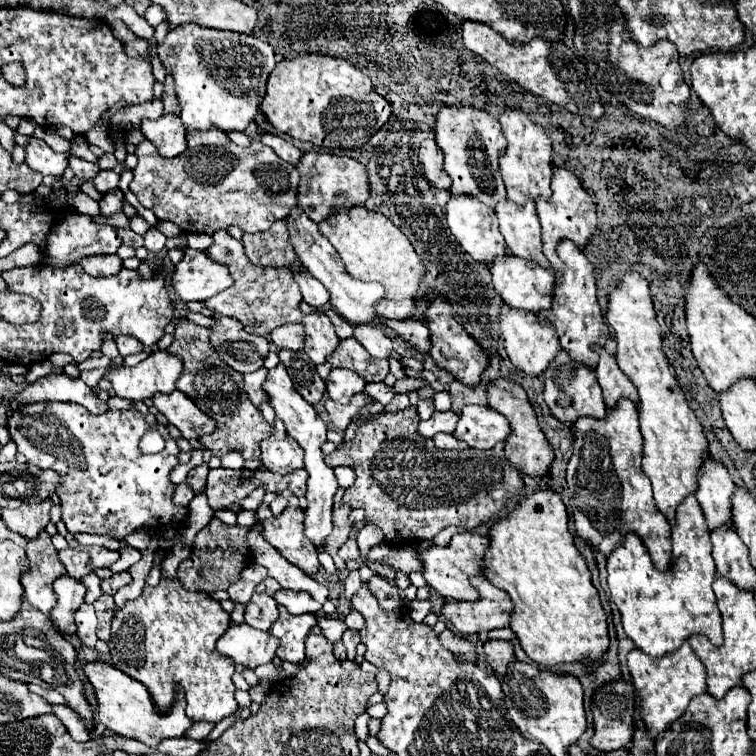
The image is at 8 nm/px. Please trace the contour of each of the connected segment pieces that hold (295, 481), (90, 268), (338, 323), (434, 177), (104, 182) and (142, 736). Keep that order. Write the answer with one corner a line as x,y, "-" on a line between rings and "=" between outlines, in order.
213,468
209,470
209,478
207,478
207,498
209,498
209,506
213,510
223,510
231,504
239,504
243,498
247,498
255,488
265,488
265,492
283,492
283,490
291,490
295,496
303,496
305,494
305,482
307,482
307,470
299,468
293,470
291,474
273,474
269,470
249,470
249,468
241,468
241,470
231,470
231,468
=
91,256
81,260
81,266
91,276
113,276
123,268
119,256
=
327,310
325,314
327,314
327,316
329,316
329,320
333,322
335,332
337,332
337,336
339,336
341,340
345,340
345,338
353,336
353,326
351,326
349,322
345,322
345,318
341,318
335,310
=
427,138
419,146
419,162
423,166
425,178
435,186
435,188
449,188
451,178
443,170
443,154
441,148
433,138
=
99,170
99,174
93,178
93,184
99,192
109,192
119,186
119,174
113,170
=
89,662
83,666
89,682
95,688
95,696
99,702
99,722
105,724
109,730
139,740
147,746
157,746
165,738
181,738
193,726
193,720
185,714
185,694
181,694
181,686
175,686
175,702
173,706
161,714
145,686
129,674
123,674
119,668
107,662

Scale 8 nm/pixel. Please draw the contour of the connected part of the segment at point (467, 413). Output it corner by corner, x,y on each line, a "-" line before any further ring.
469,404
461,410
461,418
453,434
459,440
465,440
471,448
489,450
497,442
505,442
505,438
511,434
511,426
497,410

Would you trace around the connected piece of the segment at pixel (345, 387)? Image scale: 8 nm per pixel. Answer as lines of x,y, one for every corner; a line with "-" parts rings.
333,368
331,376
327,380
329,398
339,404
349,404
351,398
363,390
365,390
365,378
361,378
359,374
353,374
351,370

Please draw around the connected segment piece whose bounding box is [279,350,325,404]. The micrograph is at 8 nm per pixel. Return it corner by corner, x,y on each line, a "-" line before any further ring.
279,350
279,360
285,364
301,396
307,402
317,404
325,392
325,382
317,374
317,366
309,360
303,360
301,352
293,352
293,350

